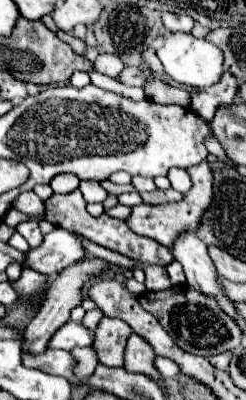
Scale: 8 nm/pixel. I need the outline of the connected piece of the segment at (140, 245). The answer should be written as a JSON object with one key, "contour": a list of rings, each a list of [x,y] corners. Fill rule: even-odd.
{"contour":[[[74,190],[74,192],[68,192],[68,194],[54,194],[52,198],[48,198],[44,202],[46,206],[46,218],[60,226],[60,228],[68,228],[70,232],[76,232],[76,234],[82,234],[84,238],[104,246],[104,248],[110,248],[114,252],[120,252],[132,260],[136,260],[138,264],[158,264],[158,266],[168,266],[174,256],[170,254],[170,250],[166,246],[160,246],[156,240],[146,240],[144,236],[136,236],[132,234],[132,230],[124,224],[124,220],[118,220],[118,218],[110,218],[106,214],[102,216],[90,216],[86,212],[86,200],[82,198],[82,192],[80,190]]]}

